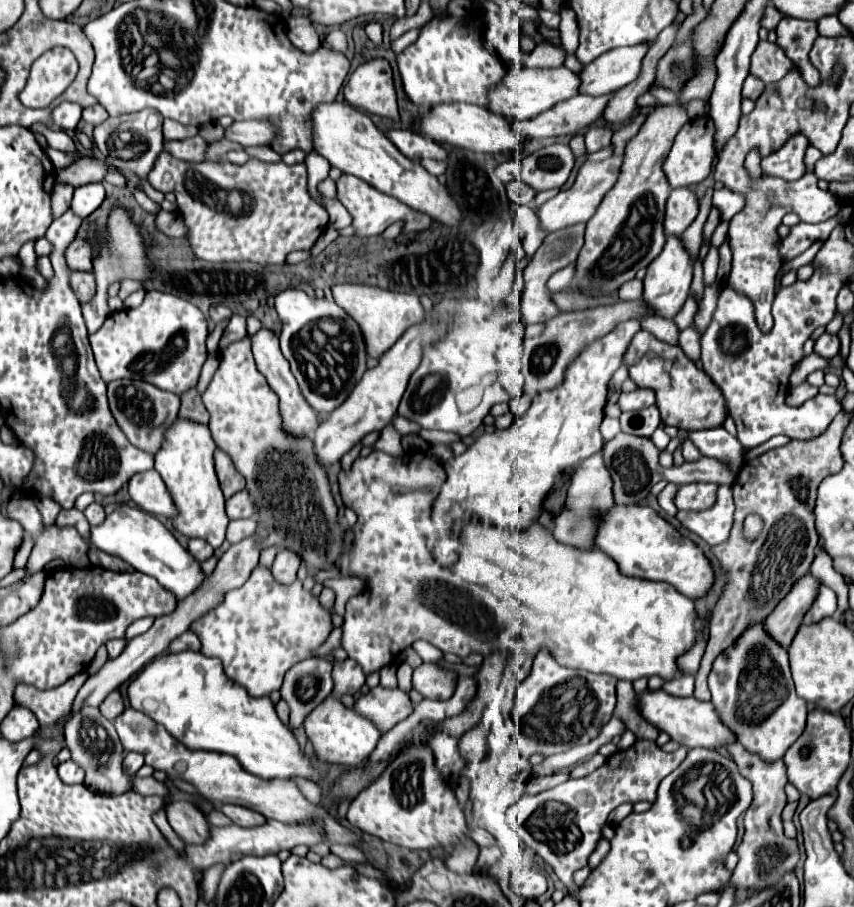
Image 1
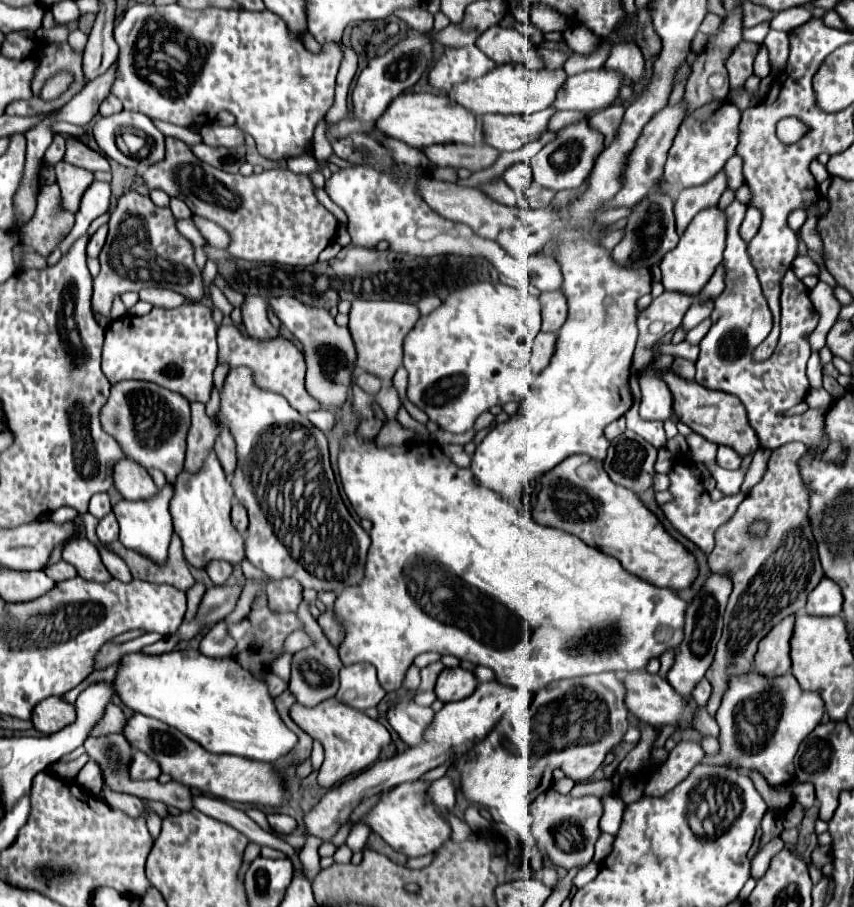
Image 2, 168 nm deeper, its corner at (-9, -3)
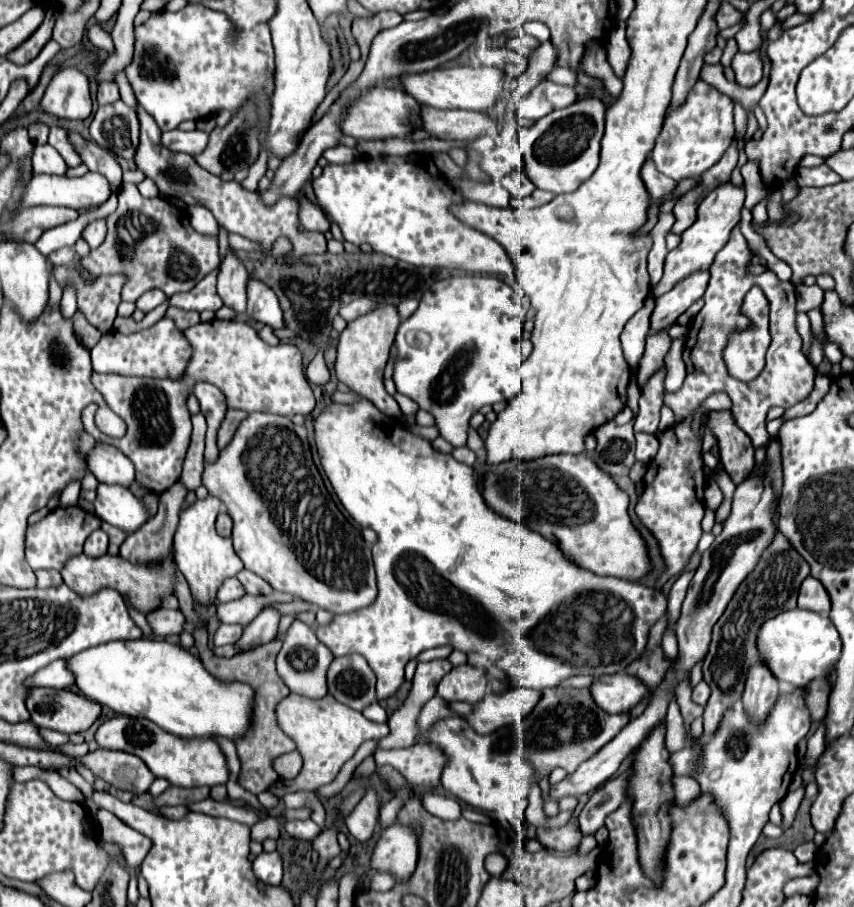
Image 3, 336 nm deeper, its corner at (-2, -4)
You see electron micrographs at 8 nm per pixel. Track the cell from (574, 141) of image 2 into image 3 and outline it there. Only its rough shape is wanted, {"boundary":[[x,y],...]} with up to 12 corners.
{"boundary":[[604,103],[518,129],[526,175],[554,195],[596,171]]}

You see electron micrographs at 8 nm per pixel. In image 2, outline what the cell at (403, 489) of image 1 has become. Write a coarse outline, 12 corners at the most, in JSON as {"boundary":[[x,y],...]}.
{"boundary":[[341,440],[373,522],[333,614],[385,692],[423,652],[535,694],[645,670],[687,602],[439,444]]}

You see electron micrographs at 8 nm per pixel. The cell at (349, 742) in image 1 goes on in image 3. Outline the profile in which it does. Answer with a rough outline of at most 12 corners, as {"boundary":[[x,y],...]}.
{"boundary":[[288,695],[278,725],[304,767],[278,797],[334,781],[358,747],[388,735],[386,723],[332,695]]}

